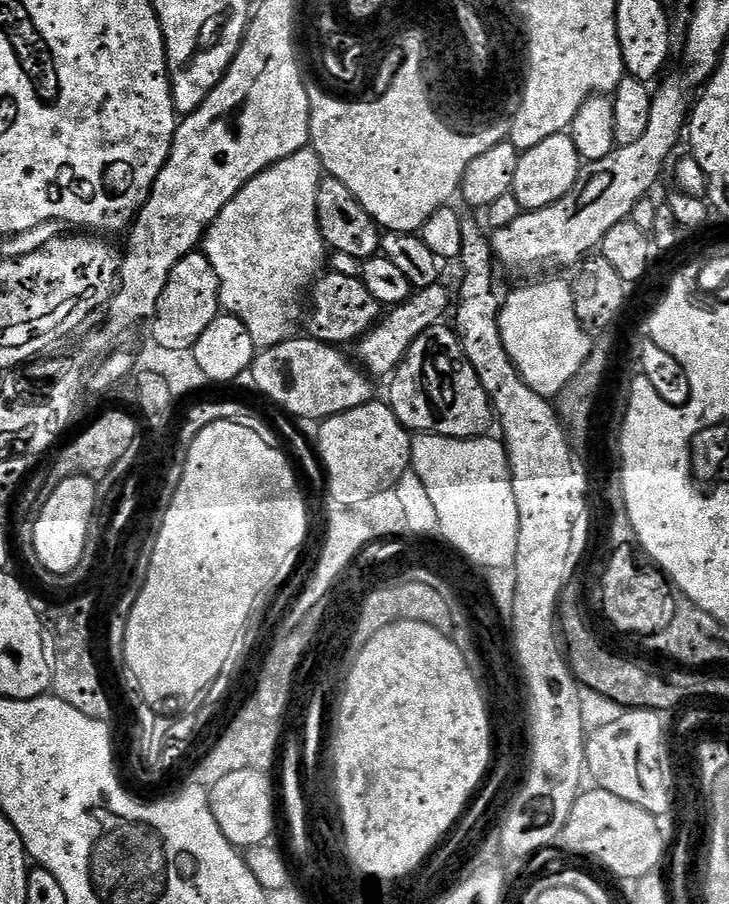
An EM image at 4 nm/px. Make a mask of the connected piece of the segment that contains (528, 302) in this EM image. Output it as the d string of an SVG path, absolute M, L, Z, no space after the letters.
M567 279L544 280L541 284L528 284L525 288L514 289L508 297L503 297L499 320L506 354L510 354L526 386L530 386L530 390L534 390L539 396L559 396L566 382L570 382L570 378L574 378L574 374L582 370L594 347L593 337L578 322L578 314L574 314L574 294Z

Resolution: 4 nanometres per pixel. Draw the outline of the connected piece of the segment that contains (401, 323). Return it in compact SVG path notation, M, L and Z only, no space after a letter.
M439 283L413 291L411 298L405 304L395 305L389 311L392 312L389 316L387 313L372 331L360 337L358 341L360 356L358 355L358 360L373 377L391 377L397 366L404 361L404 356L408 353L414 341L428 328L432 328L445 319L444 311L447 308L449 311L450 302L448 306L448 292L444 287L443 283Z

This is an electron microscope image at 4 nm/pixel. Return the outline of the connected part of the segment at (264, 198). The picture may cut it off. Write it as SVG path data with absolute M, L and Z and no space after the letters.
M311 147L282 158L282 162L272 164L262 174L258 174L218 214L218 218L208 227L202 241L202 251L210 258L214 274L220 283L220 302L223 311L236 316L250 330L257 349L269 348L283 340L291 340L297 331L296 323L301 323L300 291L307 289L321 275L326 245L324 235L318 226L316 203L318 186L322 179L322 165L318 154Z

